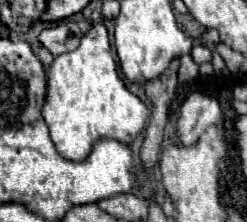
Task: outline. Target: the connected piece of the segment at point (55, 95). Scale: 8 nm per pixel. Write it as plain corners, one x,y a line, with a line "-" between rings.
96,21
82,37
78,49
58,55
52,61
48,69
48,95
42,115
58,153
70,161
86,159
92,143
100,137
132,143
144,129
150,109
120,79
108,31
100,21

